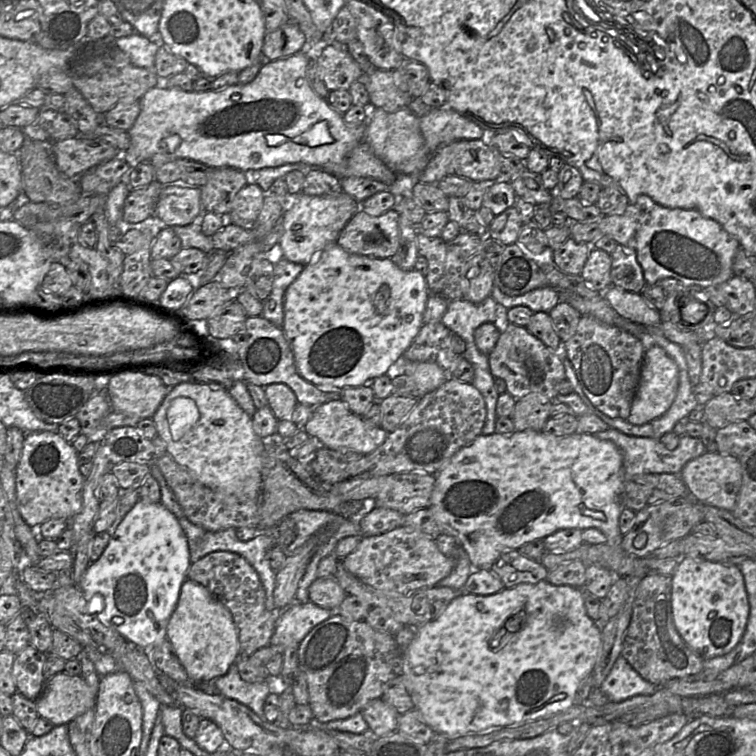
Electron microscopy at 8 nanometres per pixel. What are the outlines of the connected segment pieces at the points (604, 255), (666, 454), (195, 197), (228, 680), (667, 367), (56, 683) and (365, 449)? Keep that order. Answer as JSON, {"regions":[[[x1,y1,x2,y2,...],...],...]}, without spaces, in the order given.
{"regions":[[[591,249,580,276,593,289,603,293,612,286,611,254,600,249]],[[611,427,593,435,598,439,612,441,620,449,623,455,624,473,630,476,646,473,670,473,680,476,681,470,688,461,706,452,700,438,687,435,680,437,677,447,673,450,668,450,658,439,629,436]],[[164,185,154,216,166,226,173,227,188,225,202,213,200,187]],[[232,664,226,674,209,682,212,682,220,694,247,706,264,719,265,699,271,693,267,681,246,682,240,677,236,665]],[[653,346,645,352,639,387,626,419,633,425,643,425,662,416,672,405,679,387,679,369,676,362,659,347]],[[60,672,45,681,41,694,35,700,37,713,39,717,51,721,54,726,67,725,87,710,95,708,96,695,80,675,72,676]],[[335,399,314,407,313,414,303,429,309,437,316,437,330,449,349,449,366,455,382,445,388,432,381,426,373,426,354,414,341,399]]]}

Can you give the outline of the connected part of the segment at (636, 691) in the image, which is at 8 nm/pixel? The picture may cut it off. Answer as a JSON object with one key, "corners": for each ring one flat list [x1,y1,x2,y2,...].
{"corners":[[621,655,600,686,609,702,621,702,637,695,652,695,658,688,643,679]]}

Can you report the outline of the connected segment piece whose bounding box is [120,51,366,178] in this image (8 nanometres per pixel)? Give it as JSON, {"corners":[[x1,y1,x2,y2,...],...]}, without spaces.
{"corners":[[299,51,298,53,286,57,286,58,281,58,281,59,277,59,277,60,273,60,267,64,264,64,258,75,255,77,255,79,248,83,248,84,236,84,236,85,231,85,229,87,224,87,222,89,212,89,211,91,205,91,205,92,196,92,196,91,184,91,180,88,152,88,150,90,148,90,143,97,140,99,140,114,137,117,135,123,133,124,133,126,130,128,130,130,128,130,128,134,130,136,130,146,126,151,121,151,120,154,124,154,124,158,125,160,128,162,128,164,130,165,131,168,136,167,138,164,142,163,142,162,150,162,153,165,155,165,155,163,164,163,166,161,171,161,171,160,175,160,175,159,185,159,185,160,193,160,196,162,200,162,203,163,205,165,208,165,210,167,213,168,235,168,238,169,242,172,246,172,249,170,257,170,257,169,262,169,265,167,277,167,277,166,281,166,287,163,303,163,306,165,311,166,312,168,319,168,322,170,325,170,329,173,332,173,334,175,336,175,339,178,345,178,342,177,343,174,343,164,346,162,348,156,350,155,350,153,352,152,352,150,360,143,360,142,364,142,364,138,365,138,365,131,366,131,366,126,348,126,348,124,345,122,343,114,341,114,340,112,338,112,336,109,334,109,329,102,327,102,326,99,321,98,312,88,310,81,308,79,308,64,309,61,311,60,311,58,308,56,307,53,303,52,303,51]]}

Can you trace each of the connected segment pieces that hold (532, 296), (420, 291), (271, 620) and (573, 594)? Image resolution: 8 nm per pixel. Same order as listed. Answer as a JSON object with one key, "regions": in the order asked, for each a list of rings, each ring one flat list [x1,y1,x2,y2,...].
{"regions":[[[494,286,491,296,507,309,515,306,527,306,534,313,545,312,549,314,560,302,559,291,550,286,535,289,520,296,509,296]],[[332,243,320,252,304,267,299,276,286,289,283,302,284,321,282,330,291,347,295,366,299,374,308,382,320,387,339,389,355,388,371,383,375,378,392,372,398,365,404,364,403,354,411,346,423,324,423,315,430,295,425,276,413,269,400,269,392,258,375,258,345,251,337,243]],[[215,551,192,563,187,579,206,587,232,614,238,633,240,656,250,657,262,647,270,645,277,617,282,610,266,608,266,593,258,573,241,555,229,551]],[[542,580,538,583,521,583,491,595,460,593,436,620,414,628,414,637,403,651,401,675,406,689,414,701,414,708,421,712,425,722,436,734,446,735,463,735,474,732,490,733,569,709,575,704,576,693,581,681,593,672,602,643,601,630,603,626,597,625,587,615,584,606,584,589,569,585,556,586,547,580]]]}

